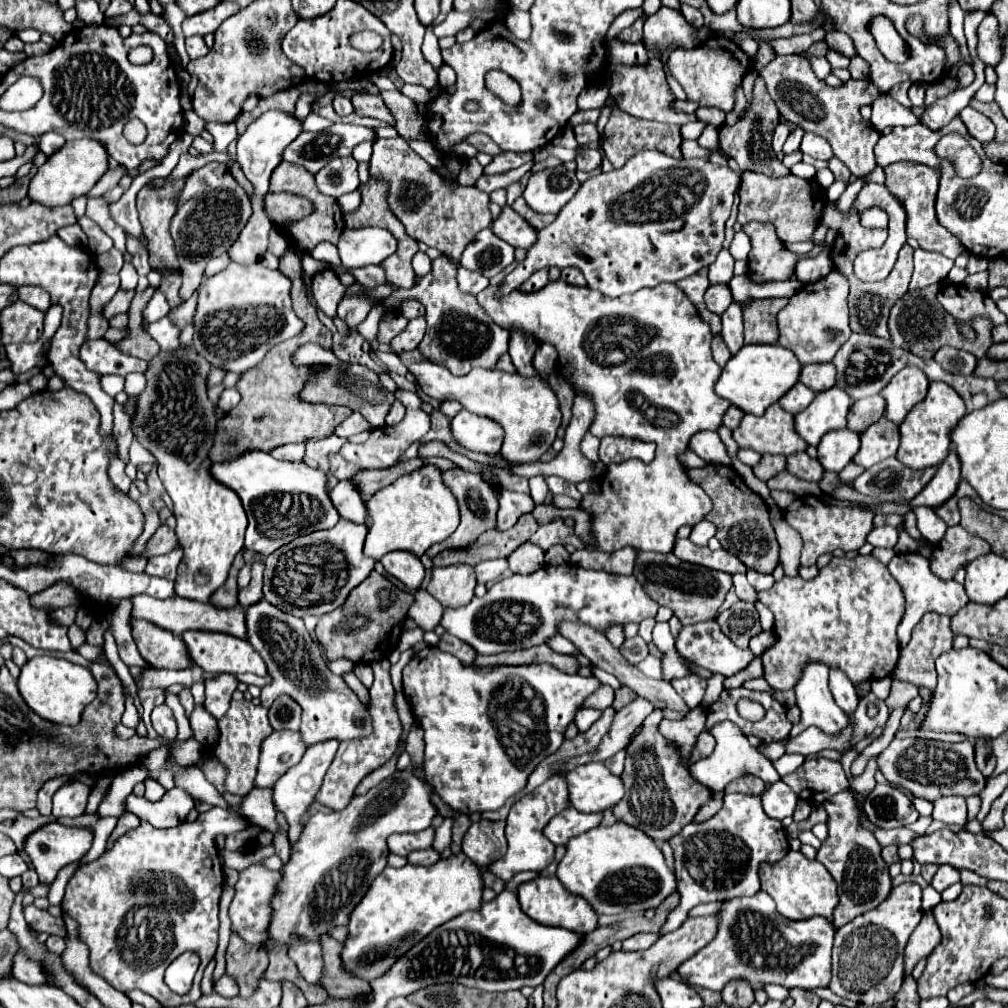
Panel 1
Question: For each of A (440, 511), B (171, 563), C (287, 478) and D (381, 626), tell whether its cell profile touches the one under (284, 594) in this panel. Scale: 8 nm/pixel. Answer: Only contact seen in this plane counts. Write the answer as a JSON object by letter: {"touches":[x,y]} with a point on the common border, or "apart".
{"A":{"touches":[363,546]},"B":"apart","C":{"touches":[303,535]},"D":{"touches":[347,595]}}

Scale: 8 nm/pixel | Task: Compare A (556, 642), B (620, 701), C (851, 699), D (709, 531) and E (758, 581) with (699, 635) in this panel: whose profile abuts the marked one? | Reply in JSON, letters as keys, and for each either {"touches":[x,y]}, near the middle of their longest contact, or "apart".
{"A":"apart","B":"apart","C":"apart","D":"apart","E":"apart"}

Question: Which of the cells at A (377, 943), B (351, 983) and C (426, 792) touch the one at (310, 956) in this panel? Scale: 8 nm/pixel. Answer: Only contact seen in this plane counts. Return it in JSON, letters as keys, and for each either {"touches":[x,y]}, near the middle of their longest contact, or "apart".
{"A":"apart","B":{"touches":[322,961]},"C":{"touches":[300,936]}}

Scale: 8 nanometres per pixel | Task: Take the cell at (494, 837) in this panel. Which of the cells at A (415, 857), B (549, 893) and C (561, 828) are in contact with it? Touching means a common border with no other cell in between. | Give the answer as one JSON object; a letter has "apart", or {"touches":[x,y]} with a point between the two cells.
{"A":"apart","B":"apart","C":"apart"}

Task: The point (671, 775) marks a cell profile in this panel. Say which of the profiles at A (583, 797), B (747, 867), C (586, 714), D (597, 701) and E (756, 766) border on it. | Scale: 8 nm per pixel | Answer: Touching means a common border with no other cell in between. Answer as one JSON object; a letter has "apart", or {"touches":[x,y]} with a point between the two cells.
{"A":{"touches":[624,792]},"B":{"touches":[681,829]},"C":"apart","D":"apart","E":{"touches":[699,781]}}

